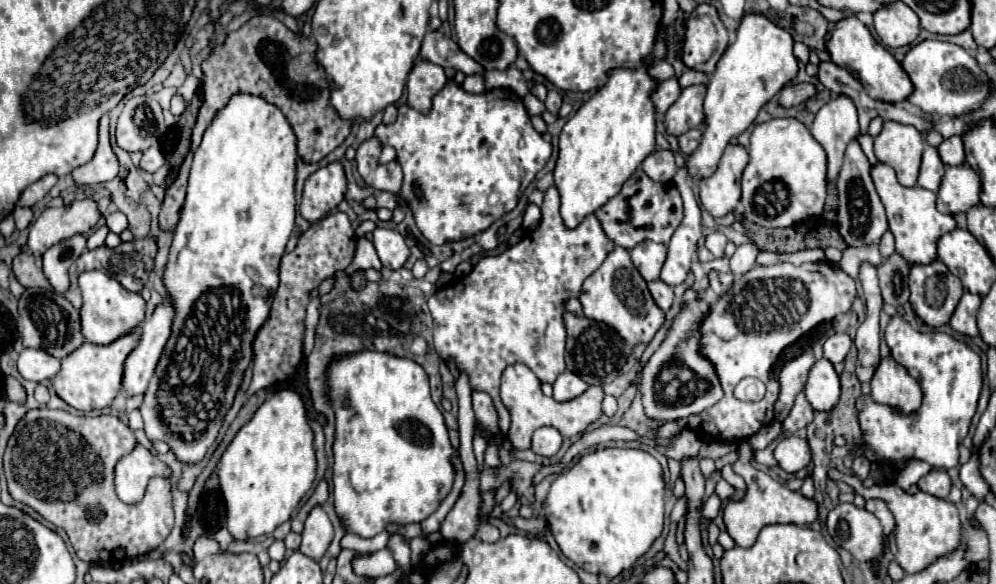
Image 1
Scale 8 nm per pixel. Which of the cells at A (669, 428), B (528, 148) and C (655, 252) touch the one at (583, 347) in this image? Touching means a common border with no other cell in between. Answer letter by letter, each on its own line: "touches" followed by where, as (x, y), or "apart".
A: apart
B: apart
C: apart

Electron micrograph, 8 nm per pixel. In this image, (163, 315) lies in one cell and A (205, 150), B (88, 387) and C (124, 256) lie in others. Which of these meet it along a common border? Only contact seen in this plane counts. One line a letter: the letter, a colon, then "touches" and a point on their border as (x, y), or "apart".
A: touches (165, 343)
B: touches (123, 363)
C: apart

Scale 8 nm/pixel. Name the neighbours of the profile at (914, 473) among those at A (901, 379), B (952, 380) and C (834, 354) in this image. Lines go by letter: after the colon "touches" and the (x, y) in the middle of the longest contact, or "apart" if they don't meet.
A: apart
B: touches (923, 460)
C: apart

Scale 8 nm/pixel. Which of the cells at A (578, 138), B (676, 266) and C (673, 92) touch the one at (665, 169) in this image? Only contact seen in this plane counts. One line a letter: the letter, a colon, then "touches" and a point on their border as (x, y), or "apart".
A: touches (645, 158)
B: touches (675, 173)
C: apart

